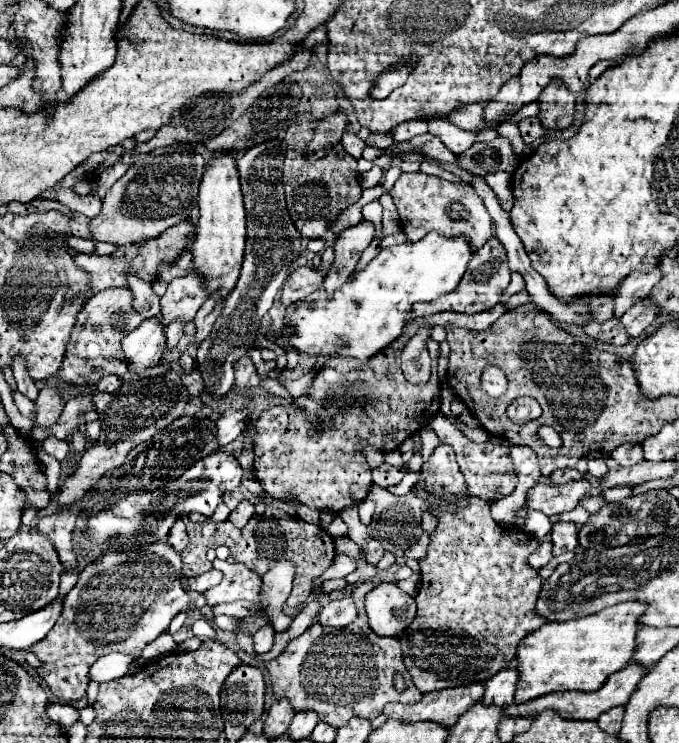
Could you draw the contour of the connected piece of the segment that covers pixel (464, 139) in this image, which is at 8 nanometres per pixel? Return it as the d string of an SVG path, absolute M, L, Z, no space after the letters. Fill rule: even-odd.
M436 118L432 120L430 130L434 132L434 136L438 136L448 150L452 150L454 154L462 154L464 150L468 150L474 140L476 140L476 132L466 132L460 130L458 126L454 126L450 120L446 118Z

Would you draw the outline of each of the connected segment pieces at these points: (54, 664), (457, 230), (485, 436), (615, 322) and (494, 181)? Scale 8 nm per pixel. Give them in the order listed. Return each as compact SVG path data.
M152 542L140 548L116 546L116 550L112 550L110 546L98 560L90 562L80 572L78 584L64 598L64 614L60 614L60 622L56 622L46 638L32 646L32 652L44 662L44 666L38 668L38 674L46 680L48 688L60 702L72 702L86 696L88 670L100 656L110 652L122 652L138 658L148 642L168 630L170 620L178 612L188 610L190 594L184 588L182 578L168 576L168 550L174 548L164 542Z
M412 172L412 174L402 174L396 180L396 184L390 190L390 196L392 196L392 200L398 208L402 232L406 234L408 242L416 242L416 240L424 238L430 230L438 230L442 236L464 234L472 242L472 248L476 250L492 236L492 218L486 212L486 208L482 204L482 198L474 192L474 188L468 182L456 184L456 182L448 182L448 180L442 180L438 176L430 176L430 174L424 174L424 172Z
M451 420L455 425L457 424L457 428L469 439L477 443L484 443L489 441L490 435L486 430L482 428L472 428L468 427L466 424L461 422L454 422Z
M610 318L608 322L588 322L584 332L600 342L614 346L622 346L630 342L628 334L624 334L624 328L620 326L620 318Z
M496 172L485 176L487 184L496 192L500 205L504 210L510 211L513 207L512 179L507 172Z

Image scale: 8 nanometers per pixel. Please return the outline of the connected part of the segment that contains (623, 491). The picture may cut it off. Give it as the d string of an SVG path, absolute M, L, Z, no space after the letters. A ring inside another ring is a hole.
M618 486L618 488L610 488L610 490L606 490L606 492L602 494L602 498L604 498L606 502L620 502L620 500L624 500L626 496L630 496L634 488L636 488L636 486Z

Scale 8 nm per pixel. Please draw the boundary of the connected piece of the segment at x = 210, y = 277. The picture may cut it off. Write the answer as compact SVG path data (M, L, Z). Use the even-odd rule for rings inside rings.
M218 152L206 166L198 192L200 218L196 224L196 240L192 246L194 266L208 282L208 292L216 290L228 296L238 280L246 242L246 210L240 190L240 176L236 170L236 158L230 152Z

